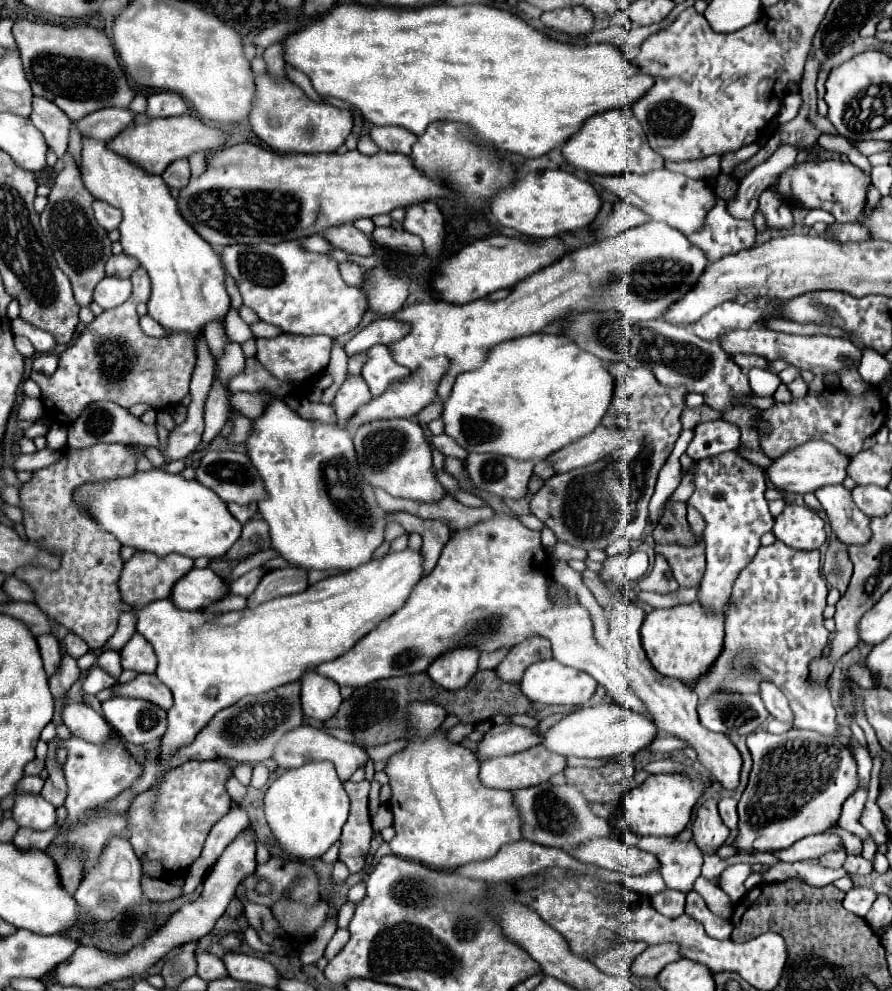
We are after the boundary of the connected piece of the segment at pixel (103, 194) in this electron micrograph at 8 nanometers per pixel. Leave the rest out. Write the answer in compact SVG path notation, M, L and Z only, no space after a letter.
M82 137L82 181L100 201L122 211L120 243L126 255L134 255L152 279L148 315L170 333L186 331L198 335L206 323L220 321L230 309L224 287L224 269L218 253L180 217L176 199L160 175L144 171L138 163L118 155L104 141Z

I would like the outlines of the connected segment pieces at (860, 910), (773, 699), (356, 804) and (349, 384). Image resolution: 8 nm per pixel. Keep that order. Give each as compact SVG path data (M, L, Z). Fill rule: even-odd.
M858 887L858 889L850 889L850 891L846 893L844 907L846 907L850 913L854 913L854 915L864 917L864 915L870 911L870 907L872 907L874 901L876 901L876 893L874 893L872 889Z
M762 683L760 697L774 719L778 719L782 723L790 723L790 725L794 723L794 713L788 705L788 699L784 697L784 693L780 689L776 689L772 683Z
M346 781L344 789L350 797L350 815L342 829L338 861L342 861L350 869L350 873L358 873L366 865L370 839L372 839L372 825L370 825L370 815L368 815L370 783Z
M360 375L348 377L332 401L338 415L338 425L344 425L356 413L356 409L368 403L370 399L372 399L370 389L362 377Z

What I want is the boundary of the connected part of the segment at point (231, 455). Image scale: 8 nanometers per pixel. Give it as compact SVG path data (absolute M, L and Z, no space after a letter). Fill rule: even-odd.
M210 451L200 459L200 465L196 467L196 479L210 487L218 497L226 503L258 503L260 497L266 497L264 493L264 481L260 481L260 475L256 473L256 467L252 465L250 457L242 451Z

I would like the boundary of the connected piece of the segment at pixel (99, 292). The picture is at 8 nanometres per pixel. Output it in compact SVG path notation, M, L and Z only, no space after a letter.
M104 277L94 289L94 301L106 311L122 305L132 293L132 283L128 279Z

